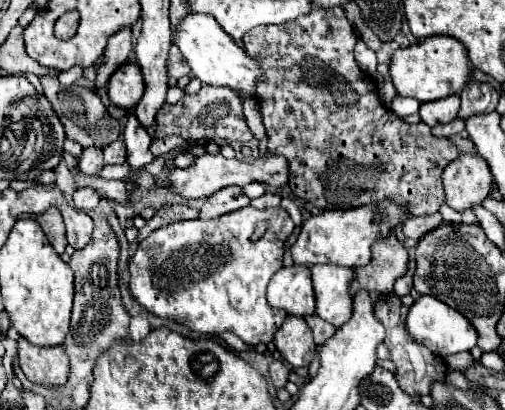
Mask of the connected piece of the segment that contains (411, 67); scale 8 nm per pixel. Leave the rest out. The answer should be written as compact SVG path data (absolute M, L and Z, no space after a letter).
M424 39L406 49L396 49L390 61L390 79L400 97L414 97L420 103L436 101L460 93L470 79L470 63L466 63L466 49L456 39Z

